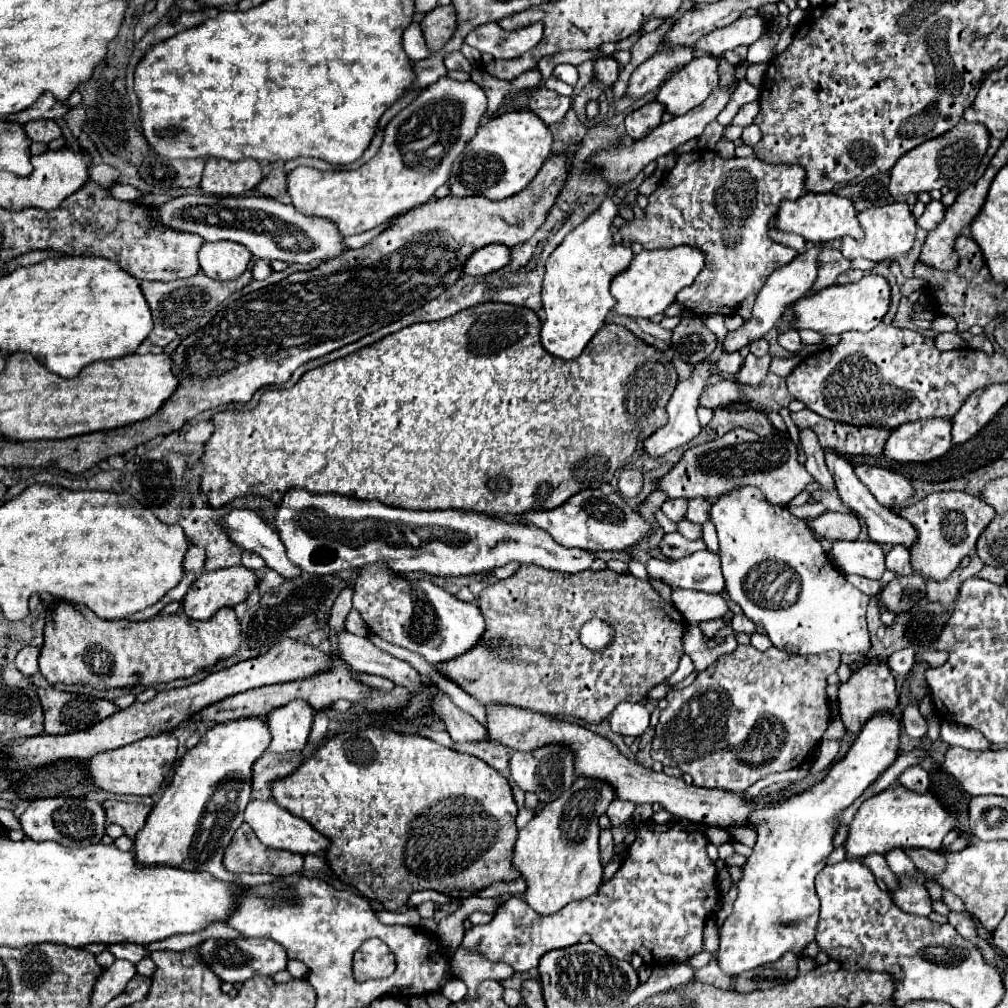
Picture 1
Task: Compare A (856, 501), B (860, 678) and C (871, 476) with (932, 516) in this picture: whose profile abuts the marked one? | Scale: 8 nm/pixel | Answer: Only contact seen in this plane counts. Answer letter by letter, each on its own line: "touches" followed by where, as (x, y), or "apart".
A: touches (912, 526)
B: apart
C: touches (904, 504)

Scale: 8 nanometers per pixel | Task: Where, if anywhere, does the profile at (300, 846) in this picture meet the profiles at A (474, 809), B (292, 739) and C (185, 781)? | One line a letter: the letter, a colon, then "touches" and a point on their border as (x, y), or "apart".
A: touches (306, 822)
B: apart
C: touches (244, 810)

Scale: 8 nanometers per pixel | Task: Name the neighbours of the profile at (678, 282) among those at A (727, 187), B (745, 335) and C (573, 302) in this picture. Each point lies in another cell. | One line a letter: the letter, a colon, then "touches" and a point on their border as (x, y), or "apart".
A: touches (683, 245)
B: apart
C: touches (613, 282)

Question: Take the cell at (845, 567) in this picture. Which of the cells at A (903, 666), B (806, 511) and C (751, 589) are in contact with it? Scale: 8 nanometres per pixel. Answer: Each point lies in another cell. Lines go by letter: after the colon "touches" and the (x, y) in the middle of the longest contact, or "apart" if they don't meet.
A: apart
B: apart
C: touches (835, 566)

